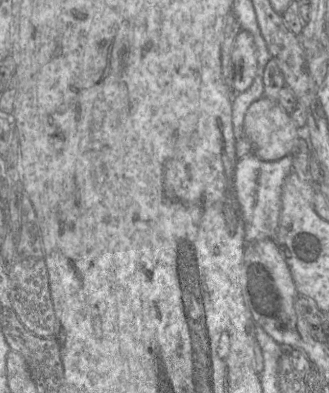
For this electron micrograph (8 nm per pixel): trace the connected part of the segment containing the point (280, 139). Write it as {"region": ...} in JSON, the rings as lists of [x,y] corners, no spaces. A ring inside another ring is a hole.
{"region":[[[265,96],[254,101],[244,117],[244,134],[252,143],[254,154],[264,161],[280,159],[291,153],[299,138],[297,127],[290,115],[281,108],[278,101]]]}

